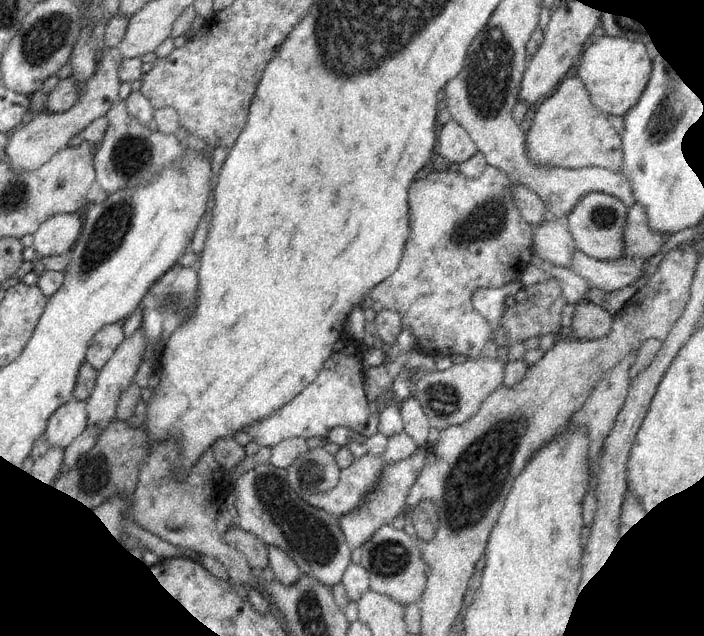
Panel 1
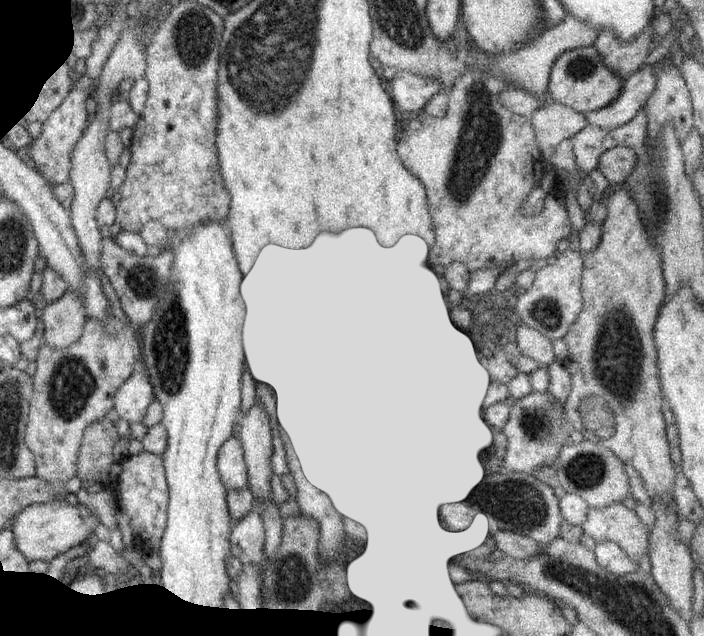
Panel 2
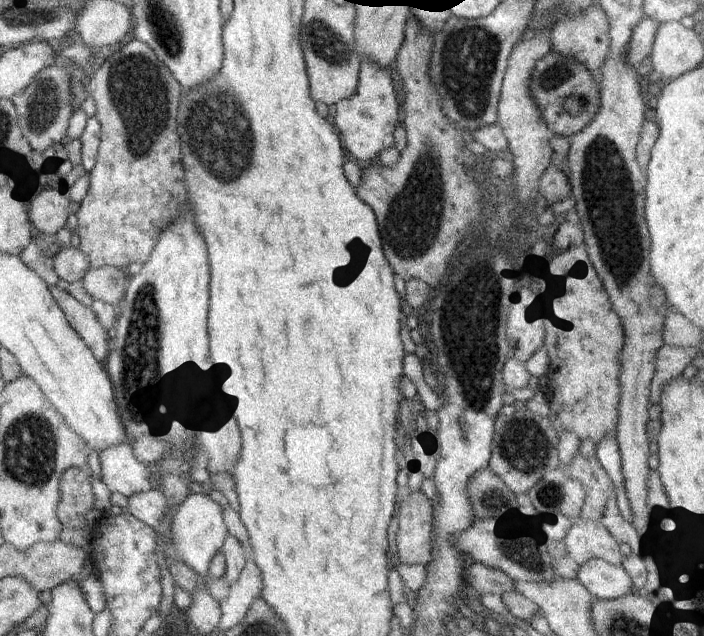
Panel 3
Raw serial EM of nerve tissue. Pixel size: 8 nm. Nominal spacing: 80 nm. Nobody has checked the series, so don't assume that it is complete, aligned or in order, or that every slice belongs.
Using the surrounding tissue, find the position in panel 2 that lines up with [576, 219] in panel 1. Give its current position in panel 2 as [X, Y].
[552, 88]

